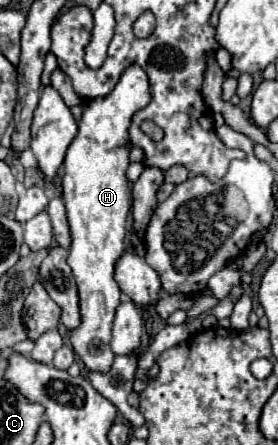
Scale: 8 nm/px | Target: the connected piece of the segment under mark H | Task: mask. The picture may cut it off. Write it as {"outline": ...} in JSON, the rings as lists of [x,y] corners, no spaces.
{"outline":[[[128,65],[116,87],[98,99],[84,101],[78,135],[70,143],[64,159],[64,205],[72,233],[68,265],[80,289],[82,325],[70,333],[74,351],[82,357],[88,371],[108,371],[114,359],[110,351],[110,331],[116,307],[120,305],[120,287],[114,281],[114,265],[124,253],[126,217],[130,211],[130,191],[126,169],[130,165],[130,125],[138,109],[150,103],[150,83],[140,65]]]}

